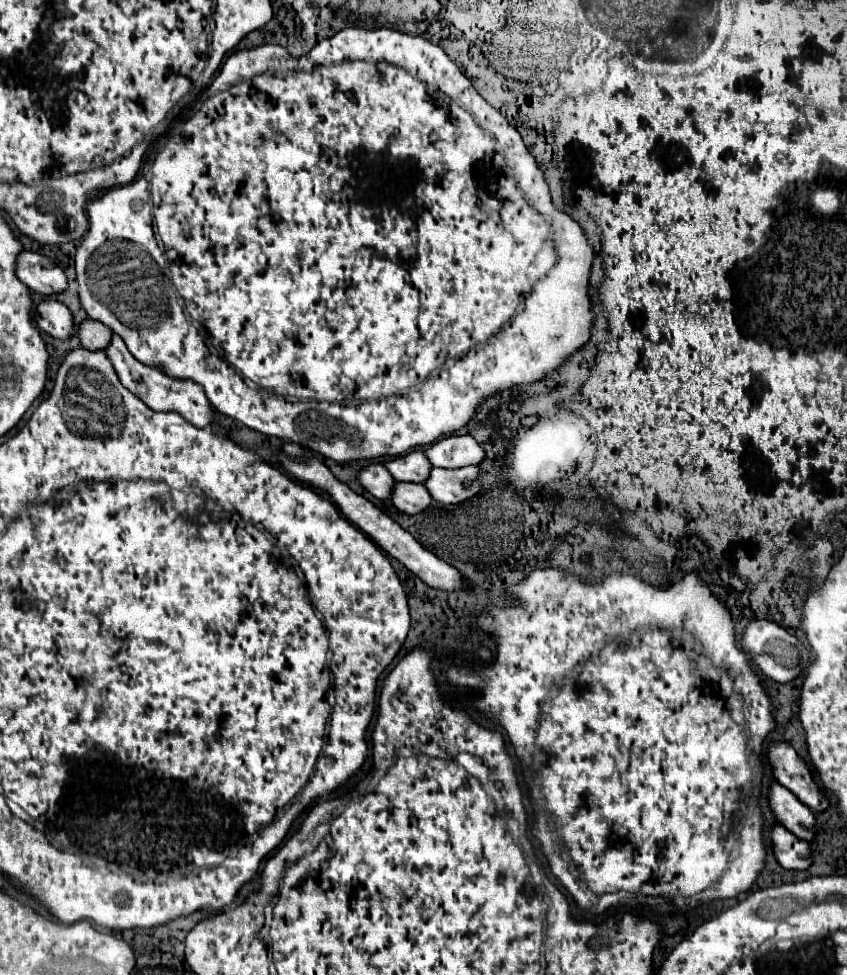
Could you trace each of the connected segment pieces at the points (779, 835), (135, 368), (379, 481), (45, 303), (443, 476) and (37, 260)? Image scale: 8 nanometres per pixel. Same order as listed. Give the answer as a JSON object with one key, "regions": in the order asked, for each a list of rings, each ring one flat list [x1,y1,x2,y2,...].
{"regions":[[[773,824,769,830,773,854,783,868,805,870,811,866,811,850,805,840,799,840,781,824]],[[111,336,109,348,105,348,107,358,111,360,121,384,133,392,137,398,141,398,151,410,163,410,163,412,177,412,179,416,183,416,189,424,197,426,197,428,205,428,211,424,213,420,213,408,203,392,203,388,199,384,195,384,193,380,177,380,173,376,165,376,165,372,161,372,161,368,157,366,147,366,141,364,127,348,125,342,121,340,121,336]],[[367,464,365,468,359,470,357,480,367,492,371,492,375,498,381,498,381,500,389,498,391,488,395,484,393,476,387,472,383,464]],[[41,300,35,306,35,324,39,330,51,334,53,338,59,340,67,340,71,336,71,328,73,328,73,316,67,310,65,304,61,304,59,300]],[[465,466,457,470,433,468,429,472,429,480,425,480,425,488,429,490,431,498,441,504,459,504,479,492,477,474,477,466]],[[19,252,15,262,15,274,33,292,43,296,63,292,67,286,63,270,51,258,37,252]]]}

